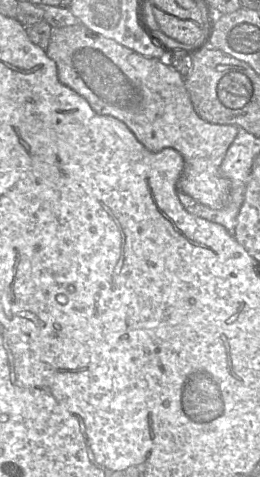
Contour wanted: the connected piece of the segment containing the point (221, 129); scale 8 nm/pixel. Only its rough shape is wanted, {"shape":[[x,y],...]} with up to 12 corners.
{"shape":[[83,24],[52,28],[60,82],[214,210],[239,128],[193,109],[184,77]]}

